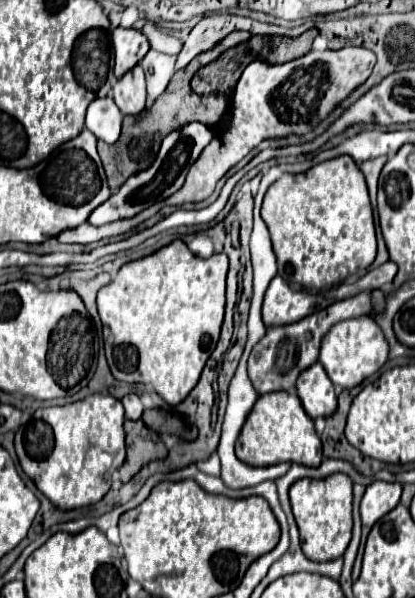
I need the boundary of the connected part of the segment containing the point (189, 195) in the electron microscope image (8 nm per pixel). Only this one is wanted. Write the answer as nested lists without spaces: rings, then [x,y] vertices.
[[[344,47],[338,51],[310,51],[304,57],[298,57],[288,63],[272,65],[272,63],[260,63],[252,61],[244,69],[232,95],[232,109],[230,109],[230,121],[224,129],[224,133],[216,135],[198,161],[190,167],[186,183],[176,195],[170,195],[164,199],[164,203],[156,203],[156,207],[144,209],[140,215],[134,215],[132,219],[120,219],[116,223],[106,223],[104,227],[92,227],[92,223],[82,223],[76,229],[62,231],[58,241],[62,243],[94,243],[104,237],[114,237],[130,231],[132,227],[140,225],[148,217],[152,217],[156,211],[160,211],[164,205],[182,205],[182,203],[198,203],[212,195],[216,183],[226,175],[230,167],[234,167],[240,159],[244,159],[262,139],[270,137],[286,137],[292,133],[304,135],[310,129],[318,125],[320,119],[324,119],[336,103],[340,103],[354,87],[364,83],[368,75],[372,73],[372,67],[376,63],[376,55],[364,47]]]

